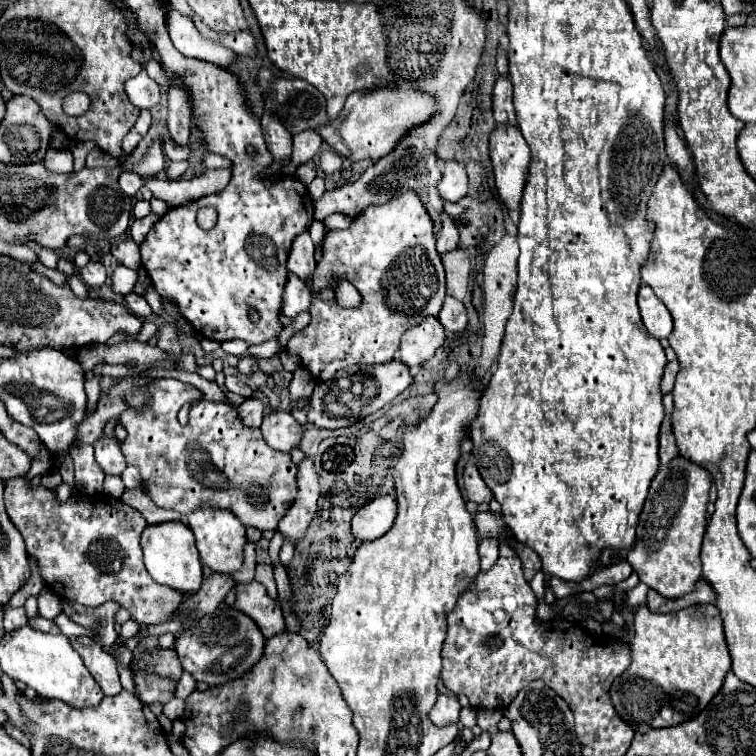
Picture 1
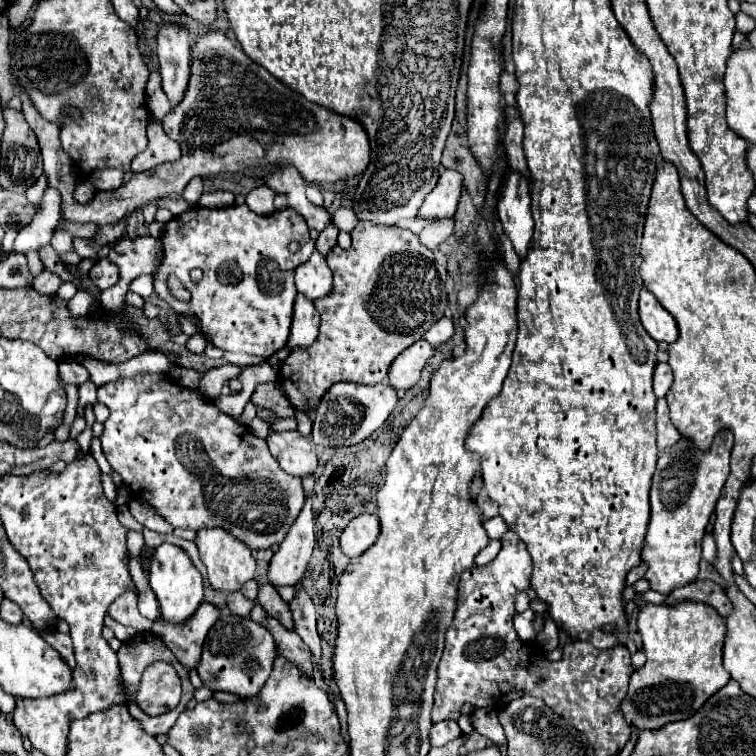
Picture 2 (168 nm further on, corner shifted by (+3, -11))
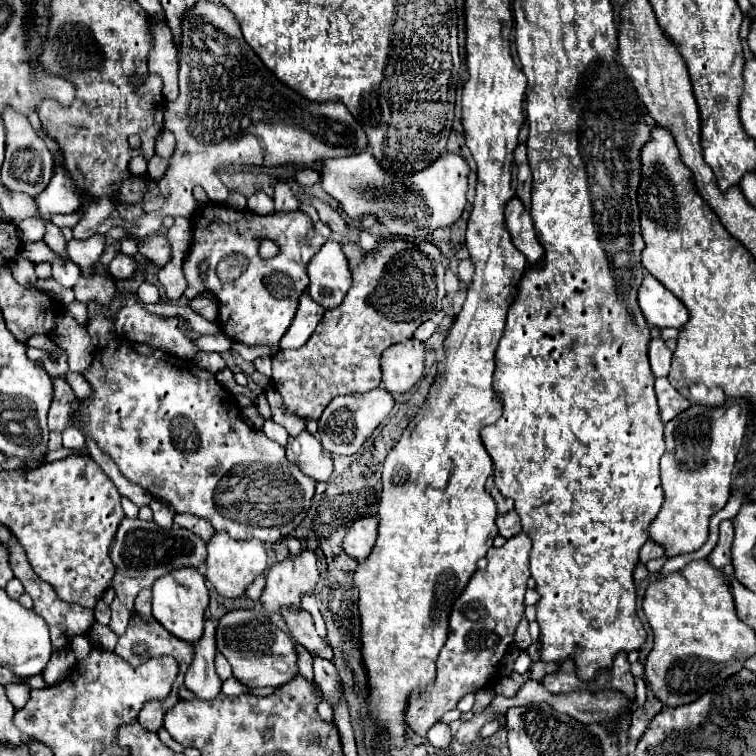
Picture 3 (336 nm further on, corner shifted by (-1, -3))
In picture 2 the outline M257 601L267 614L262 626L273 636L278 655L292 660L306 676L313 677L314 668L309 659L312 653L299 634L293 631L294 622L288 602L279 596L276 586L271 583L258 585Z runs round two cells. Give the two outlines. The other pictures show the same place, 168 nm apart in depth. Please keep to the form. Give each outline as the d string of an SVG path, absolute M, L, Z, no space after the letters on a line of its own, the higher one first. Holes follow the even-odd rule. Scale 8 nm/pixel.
M271 583L258 585L257 601L261 604L266 614L277 618L288 630L293 629L294 622L289 611L288 602L285 602L285 600L279 596L276 586L271 585Z
M269 614L266 616L265 624L262 626L273 636L278 655L284 656L286 660L292 660L306 676L313 677L314 668L309 659L312 653L309 651L308 646L304 644L303 639L293 629L288 630L288 628L285 628L277 618L273 618Z

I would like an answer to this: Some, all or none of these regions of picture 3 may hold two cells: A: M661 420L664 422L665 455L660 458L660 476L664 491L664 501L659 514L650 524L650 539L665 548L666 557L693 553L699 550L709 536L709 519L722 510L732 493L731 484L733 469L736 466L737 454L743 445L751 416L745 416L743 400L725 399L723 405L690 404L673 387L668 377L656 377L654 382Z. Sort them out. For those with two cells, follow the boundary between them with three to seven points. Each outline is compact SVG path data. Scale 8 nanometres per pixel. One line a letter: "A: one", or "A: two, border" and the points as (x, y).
A: two, border (691, 405), (677, 413), (664, 423)

